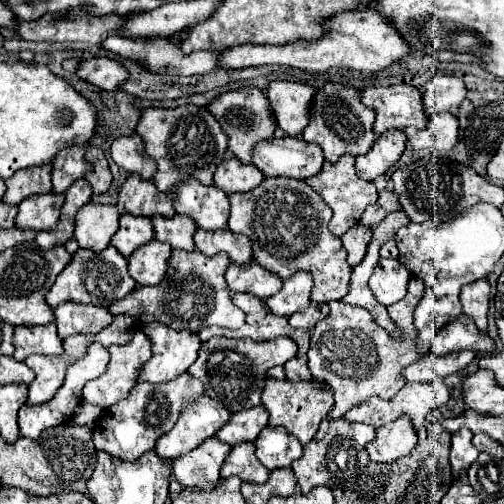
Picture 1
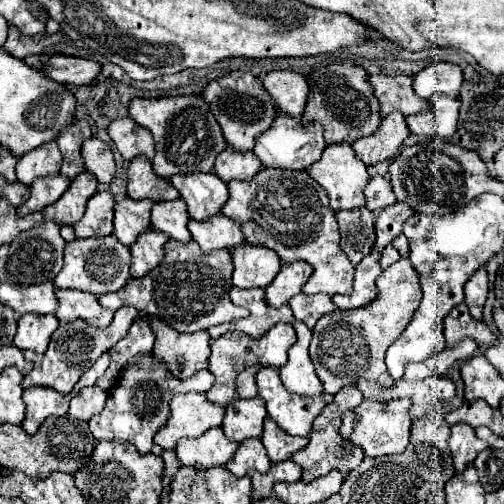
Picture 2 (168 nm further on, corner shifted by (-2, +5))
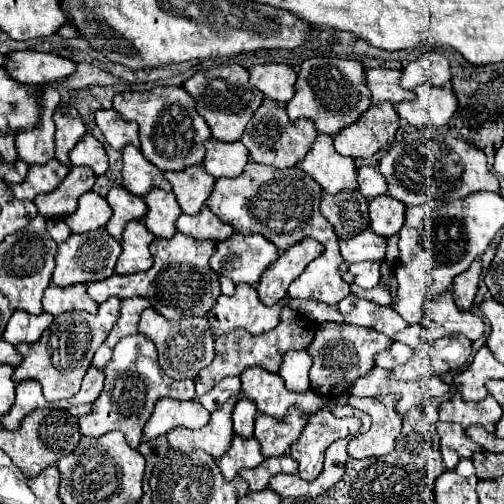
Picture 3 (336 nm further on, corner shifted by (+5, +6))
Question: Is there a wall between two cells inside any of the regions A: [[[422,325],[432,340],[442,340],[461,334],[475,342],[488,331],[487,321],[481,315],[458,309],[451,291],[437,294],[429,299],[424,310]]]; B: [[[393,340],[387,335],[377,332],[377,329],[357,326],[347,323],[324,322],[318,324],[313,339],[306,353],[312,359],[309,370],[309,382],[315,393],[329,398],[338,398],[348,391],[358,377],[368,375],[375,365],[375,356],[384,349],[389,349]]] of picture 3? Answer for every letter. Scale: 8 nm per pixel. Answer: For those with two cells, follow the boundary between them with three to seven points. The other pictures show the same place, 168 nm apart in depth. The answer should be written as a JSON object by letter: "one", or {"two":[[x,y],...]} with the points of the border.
{"A":"one","B":"one"}

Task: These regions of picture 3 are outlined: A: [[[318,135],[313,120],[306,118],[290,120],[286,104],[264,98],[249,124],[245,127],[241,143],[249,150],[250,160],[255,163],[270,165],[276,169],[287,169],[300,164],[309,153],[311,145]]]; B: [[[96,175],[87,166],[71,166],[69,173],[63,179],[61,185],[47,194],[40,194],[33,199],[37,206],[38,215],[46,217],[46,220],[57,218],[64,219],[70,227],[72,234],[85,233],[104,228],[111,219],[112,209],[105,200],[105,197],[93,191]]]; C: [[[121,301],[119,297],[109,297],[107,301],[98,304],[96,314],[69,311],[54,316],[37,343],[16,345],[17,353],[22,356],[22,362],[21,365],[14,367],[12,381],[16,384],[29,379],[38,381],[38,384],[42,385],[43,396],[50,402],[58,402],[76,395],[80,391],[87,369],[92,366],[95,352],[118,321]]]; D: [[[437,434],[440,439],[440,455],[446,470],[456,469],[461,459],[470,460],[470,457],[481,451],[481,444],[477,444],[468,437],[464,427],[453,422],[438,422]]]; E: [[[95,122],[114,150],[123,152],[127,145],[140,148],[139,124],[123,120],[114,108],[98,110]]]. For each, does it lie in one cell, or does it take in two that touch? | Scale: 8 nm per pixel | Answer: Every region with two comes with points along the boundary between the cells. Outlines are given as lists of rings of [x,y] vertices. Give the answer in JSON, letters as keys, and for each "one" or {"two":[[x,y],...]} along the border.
{"A":"one","B":{"two":[[92,190],[85,192],[77,200],[74,211],[63,218]]},"C":"one","D":"one","E":"one"}

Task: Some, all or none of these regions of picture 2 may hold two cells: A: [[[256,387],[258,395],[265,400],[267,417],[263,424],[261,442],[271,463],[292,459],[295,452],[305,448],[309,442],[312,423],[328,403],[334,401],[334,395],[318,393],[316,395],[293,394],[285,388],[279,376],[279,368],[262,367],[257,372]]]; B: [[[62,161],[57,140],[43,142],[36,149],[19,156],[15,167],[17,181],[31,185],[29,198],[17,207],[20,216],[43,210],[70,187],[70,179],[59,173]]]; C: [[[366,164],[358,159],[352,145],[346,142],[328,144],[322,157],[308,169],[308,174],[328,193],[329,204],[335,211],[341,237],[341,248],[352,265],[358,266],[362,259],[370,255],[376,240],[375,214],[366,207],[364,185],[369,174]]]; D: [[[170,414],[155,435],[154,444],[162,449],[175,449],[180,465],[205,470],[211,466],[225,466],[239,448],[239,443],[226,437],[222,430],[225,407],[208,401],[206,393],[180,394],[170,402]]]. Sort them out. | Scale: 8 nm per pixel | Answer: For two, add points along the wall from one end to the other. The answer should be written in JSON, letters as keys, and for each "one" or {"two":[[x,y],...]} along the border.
{"A":{"two":[[267,415],[289,433],[306,435],[308,437]]},"B":{"two":[[59,173],[38,177],[31,185]]},"C":{"two":[[365,205],[350,209],[335,211]]},"D":{"two":[[220,427],[210,427],[196,436],[182,437],[175,444],[175,448]]}}

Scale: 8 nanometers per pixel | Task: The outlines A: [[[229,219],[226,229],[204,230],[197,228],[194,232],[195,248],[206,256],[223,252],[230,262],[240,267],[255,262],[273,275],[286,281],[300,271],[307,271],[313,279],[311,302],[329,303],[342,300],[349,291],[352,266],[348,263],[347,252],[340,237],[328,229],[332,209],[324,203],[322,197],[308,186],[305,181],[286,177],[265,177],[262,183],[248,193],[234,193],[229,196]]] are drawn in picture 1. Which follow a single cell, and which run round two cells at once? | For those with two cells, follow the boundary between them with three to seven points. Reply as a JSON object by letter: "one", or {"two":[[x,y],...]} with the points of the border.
{"A":{"two":[[226,228],[233,232],[244,234],[250,240],[253,261]]}}

